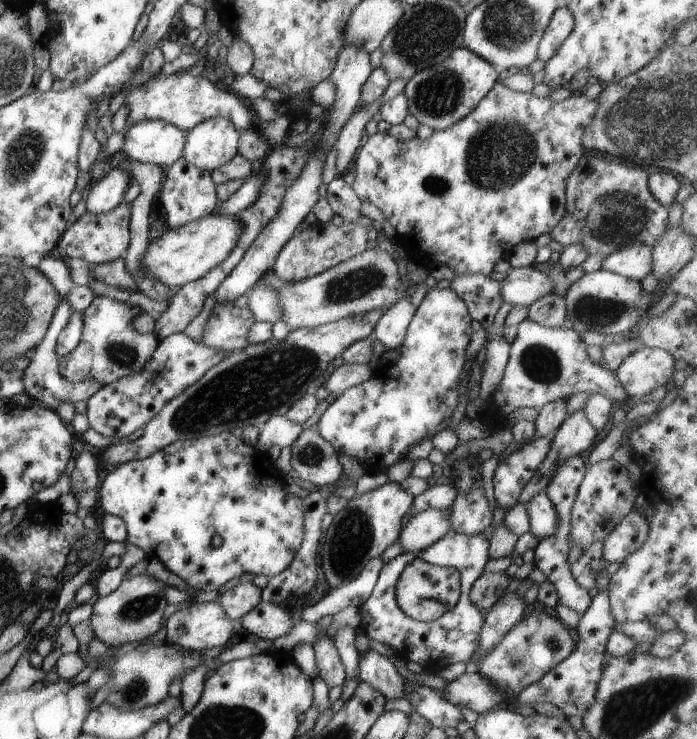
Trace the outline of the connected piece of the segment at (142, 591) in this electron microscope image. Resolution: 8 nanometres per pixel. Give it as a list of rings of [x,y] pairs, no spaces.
[[[136,575],[121,579],[115,590],[105,596],[96,596],[92,600],[92,611],[88,616],[96,640],[103,642],[108,647],[119,647],[126,642],[137,642],[143,639],[149,639],[160,628],[161,615],[163,608],[168,604],[163,596],[163,586],[167,586],[160,580],[155,580],[149,576]]]

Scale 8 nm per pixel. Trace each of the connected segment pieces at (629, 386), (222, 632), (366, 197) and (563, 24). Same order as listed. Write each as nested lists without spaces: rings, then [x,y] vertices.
[[[645,347],[630,352],[616,368],[614,376],[633,400],[638,400],[669,380],[674,358],[666,350]]]
[[[215,601],[196,603],[173,612],[166,621],[165,642],[181,649],[200,652],[203,649],[226,647],[234,641],[232,636],[232,620],[228,619],[223,607]]]
[[[495,81],[489,92],[468,115],[443,130],[433,131],[428,138],[414,137],[399,141],[387,132],[381,131],[377,131],[371,136],[365,136],[354,158],[353,163],[356,170],[353,172],[356,175],[350,185],[361,201],[370,202],[377,210],[381,211],[384,220],[387,220],[395,229],[395,236],[398,241],[404,246],[409,256],[413,257],[419,264],[428,268],[445,265],[451,268],[455,275],[459,273],[483,273],[487,276],[492,272],[493,264],[500,259],[507,259],[516,244],[534,241],[538,236],[548,233],[561,220],[565,212],[566,180],[578,161],[578,156],[582,155],[581,139],[583,133],[590,126],[597,107],[597,97],[587,99],[582,93],[577,94],[577,96],[571,95],[560,102],[553,103],[549,97],[540,99],[530,92],[517,92]]]
[[[565,6],[556,8],[538,42],[536,58],[545,62],[553,56],[571,32],[573,25],[574,18],[571,11]]]

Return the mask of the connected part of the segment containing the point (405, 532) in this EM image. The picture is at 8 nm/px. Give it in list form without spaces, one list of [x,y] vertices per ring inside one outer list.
[[[427,507],[406,520],[397,538],[403,551],[417,552],[439,540],[450,529],[450,515],[446,510]]]

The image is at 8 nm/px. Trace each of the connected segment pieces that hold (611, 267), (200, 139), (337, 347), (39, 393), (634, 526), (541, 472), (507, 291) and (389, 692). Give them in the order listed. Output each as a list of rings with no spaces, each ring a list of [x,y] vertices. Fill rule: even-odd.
[[[632,242],[622,249],[611,251],[602,258],[600,268],[625,278],[640,281],[650,273],[652,263],[652,246]]]
[[[211,117],[184,136],[182,156],[189,164],[211,172],[236,154],[240,132],[227,117]]]
[[[346,316],[317,325],[289,329],[283,340],[271,337],[262,343],[249,343],[244,349],[233,351],[214,364],[199,380],[185,387],[176,397],[163,405],[163,408],[143,428],[143,434],[133,440],[112,443],[100,454],[101,469],[109,470],[114,466],[136,459],[144,459],[153,452],[176,440],[194,439],[200,436],[216,435],[233,428],[261,426],[270,416],[284,415],[287,409],[305,394],[309,384],[323,373],[327,364],[337,358],[353,341],[368,337],[373,324],[359,319],[360,316]]]
[[[59,301],[59,304],[53,311],[45,334],[41,337],[37,346],[35,346],[35,351],[29,359],[27,366],[22,370],[22,383],[27,396],[36,404],[41,404],[43,407],[54,411],[60,402],[71,402],[73,404],[78,400],[87,400],[103,386],[102,382],[95,379],[83,379],[82,381],[72,383],[58,373],[58,354],[54,351],[55,343],[59,331],[65,326],[71,313],[70,306],[65,301]]]
[[[629,511],[602,542],[602,555],[606,564],[620,564],[641,546],[647,533],[647,521],[637,511]]]
[[[583,409],[573,412],[550,435],[550,447],[535,469],[533,476],[527,479],[525,486],[520,488],[516,502],[526,503],[534,494],[543,491],[548,485],[554,468],[564,463],[566,458],[579,455],[587,450],[595,438],[596,428],[587,420]]]
[[[517,267],[516,269],[511,268],[506,278],[499,282],[499,290],[501,302],[509,302],[513,306],[527,306],[540,296],[553,292],[554,286],[549,274],[531,267]]]
[[[370,649],[359,655],[357,663],[359,680],[377,689],[386,700],[397,699],[404,694],[403,678],[385,655]]]

